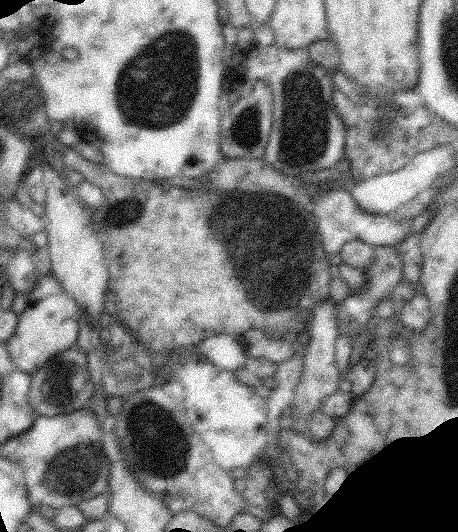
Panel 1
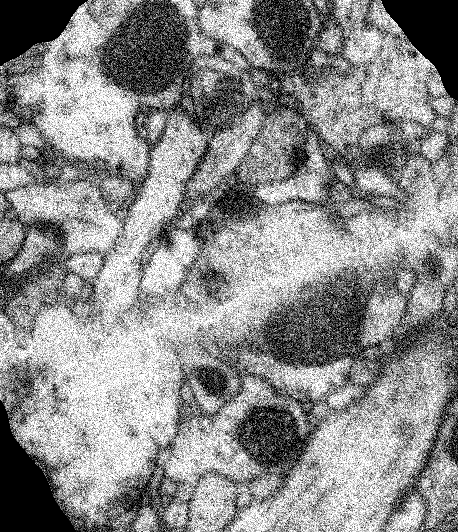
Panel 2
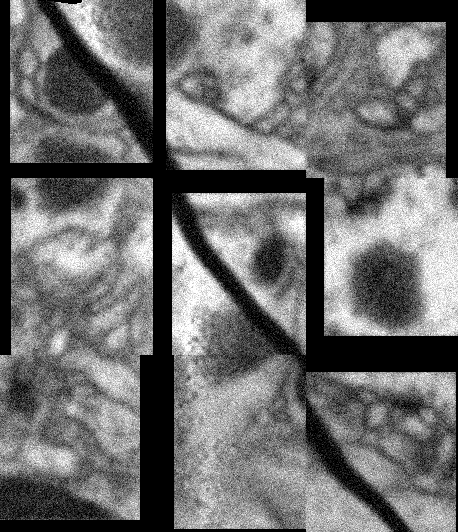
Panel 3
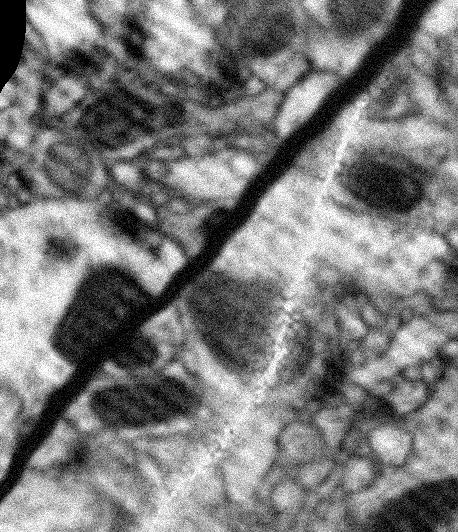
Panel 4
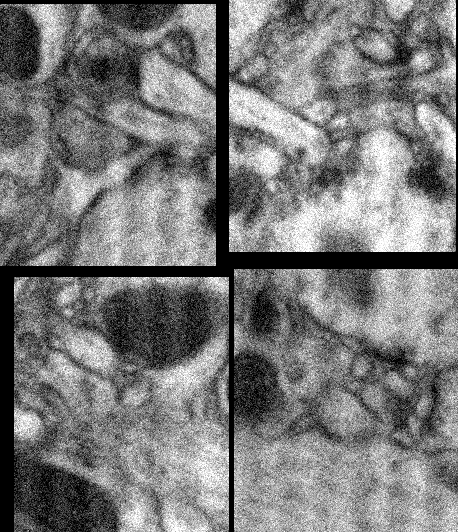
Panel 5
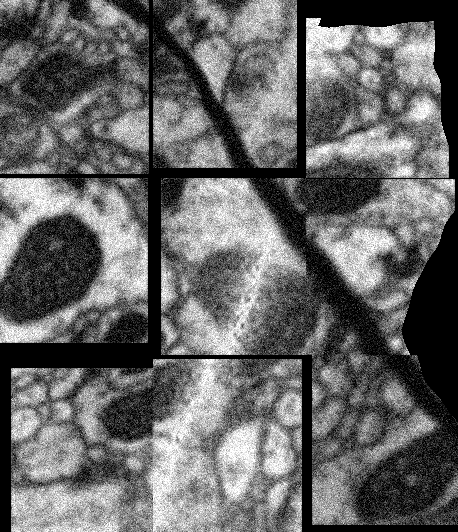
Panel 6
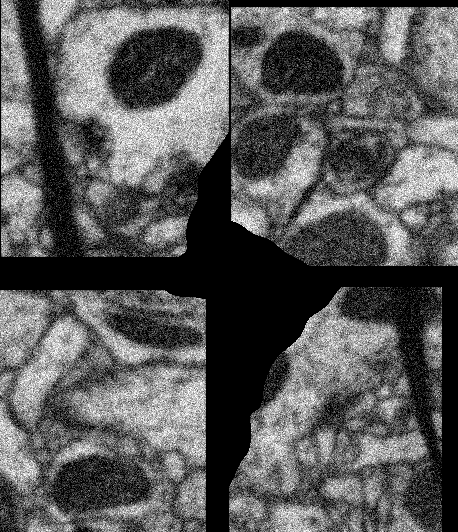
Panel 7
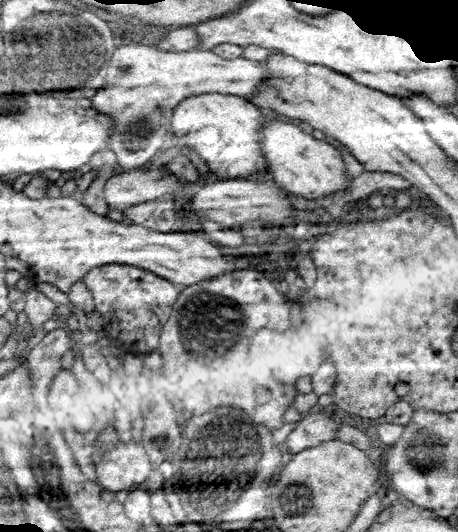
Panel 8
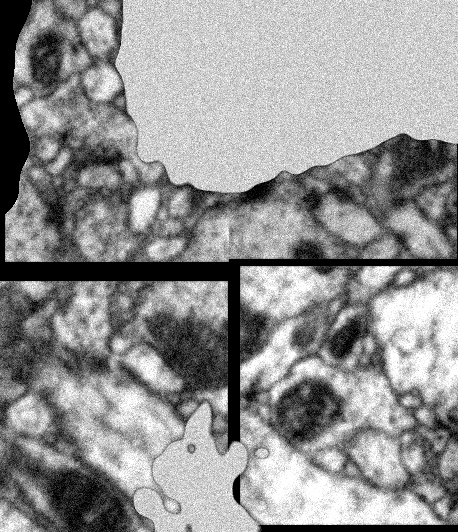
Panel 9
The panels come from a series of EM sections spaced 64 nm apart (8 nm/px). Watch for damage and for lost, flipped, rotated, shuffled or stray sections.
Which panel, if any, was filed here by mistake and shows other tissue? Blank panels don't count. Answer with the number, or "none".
8

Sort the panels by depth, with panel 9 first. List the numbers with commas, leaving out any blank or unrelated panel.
9, 2, 5, 3, 7, 1, 6, 4

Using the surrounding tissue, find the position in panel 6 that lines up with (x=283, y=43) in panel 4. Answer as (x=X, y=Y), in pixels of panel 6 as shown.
(x=178, y=11)

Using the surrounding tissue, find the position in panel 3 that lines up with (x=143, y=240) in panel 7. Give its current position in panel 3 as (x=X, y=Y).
(x=424, y=164)

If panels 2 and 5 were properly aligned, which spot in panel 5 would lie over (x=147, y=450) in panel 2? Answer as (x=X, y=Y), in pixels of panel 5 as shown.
(x=357, y=325)

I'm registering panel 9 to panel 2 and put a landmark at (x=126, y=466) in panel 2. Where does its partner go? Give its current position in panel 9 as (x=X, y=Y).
(x=450, y=397)

